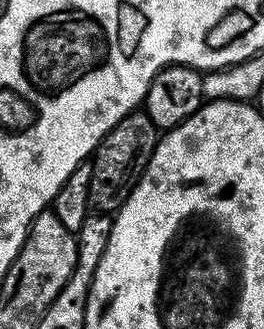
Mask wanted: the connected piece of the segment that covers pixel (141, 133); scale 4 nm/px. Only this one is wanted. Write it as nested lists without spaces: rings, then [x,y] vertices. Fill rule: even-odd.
[[[133,110],[118,121],[107,132],[100,145],[96,147],[91,157],[92,177],[90,178],[90,190],[88,191],[88,203],[97,212],[115,214],[126,202],[128,193],[140,179],[144,168],[150,162],[150,158],[156,149],[158,129],[154,122],[142,110]]]

